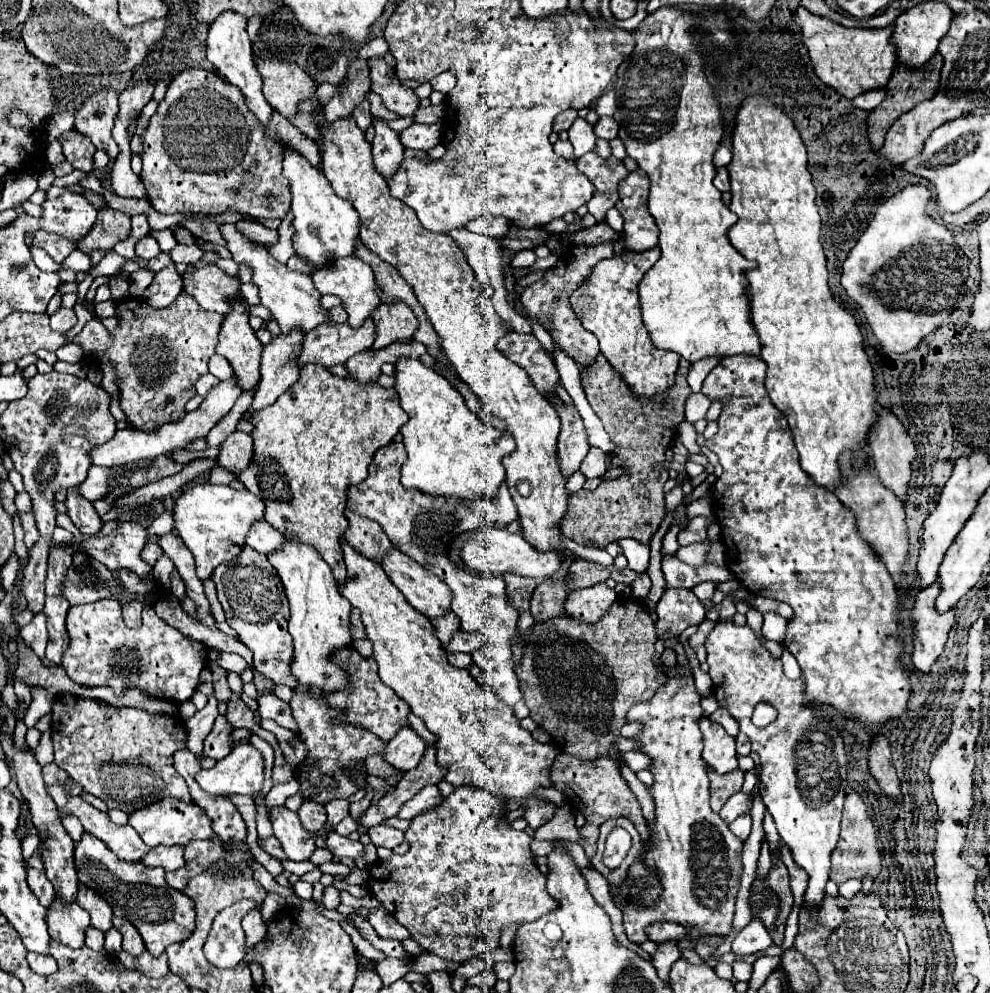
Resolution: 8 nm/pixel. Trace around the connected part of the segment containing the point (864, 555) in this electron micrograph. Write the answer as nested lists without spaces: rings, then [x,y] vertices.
[[[733,355],[733,357],[723,357],[719,361],[719,365],[707,375],[707,379],[703,381],[703,393],[713,401],[713,399],[721,399],[725,403],[721,417],[717,419],[719,423],[719,431],[715,437],[705,441],[705,447],[711,449],[713,453],[717,453],[719,463],[723,465],[723,475],[717,479],[717,483],[713,485],[711,491],[711,499],[713,499],[713,515],[717,519],[717,523],[721,525],[721,539],[725,545],[725,557],[727,557],[727,567],[729,571],[735,575],[737,581],[741,581],[753,595],[761,595],[761,597],[777,597],[779,601],[785,601],[787,605],[791,605],[793,609],[793,619],[789,619],[787,623],[787,633],[785,633],[785,641],[783,647],[789,649],[803,673],[805,679],[805,691],[807,695],[817,703],[817,705],[825,705],[831,703],[831,707],[835,707],[839,711],[841,717],[849,717],[857,723],[861,723],[865,729],[871,729],[873,725],[883,725],[891,719],[897,719],[905,713],[907,709],[907,701],[911,695],[911,685],[909,685],[909,677],[907,673],[901,669],[901,665],[897,663],[899,653],[901,653],[901,643],[899,643],[899,599],[897,599],[897,589],[895,583],[891,579],[891,575],[887,575],[887,569],[879,563],[879,559],[875,559],[875,555],[871,555],[871,547],[867,547],[867,543],[863,543],[863,539],[859,539],[859,533],[855,531],[855,517],[851,515],[851,511],[847,511],[847,507],[843,507],[835,495],[831,495],[829,491],[823,491],[821,487],[815,487],[811,483],[811,477],[799,467],[799,453],[797,447],[793,443],[793,433],[789,429],[787,417],[771,403],[767,391],[765,391],[765,363],[763,359],[741,359],[741,355]]]

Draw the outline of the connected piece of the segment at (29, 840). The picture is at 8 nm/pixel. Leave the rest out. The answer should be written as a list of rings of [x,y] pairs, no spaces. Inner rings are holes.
[[[27,835],[23,839],[23,861],[27,861],[35,853],[35,849],[39,847],[39,843],[41,843],[41,839],[37,835]]]

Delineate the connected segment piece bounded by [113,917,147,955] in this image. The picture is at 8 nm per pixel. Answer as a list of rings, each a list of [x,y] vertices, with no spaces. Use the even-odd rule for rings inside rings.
[[[113,917],[113,927],[123,935],[123,951],[127,951],[129,955],[141,955],[147,951],[139,931],[129,921]]]

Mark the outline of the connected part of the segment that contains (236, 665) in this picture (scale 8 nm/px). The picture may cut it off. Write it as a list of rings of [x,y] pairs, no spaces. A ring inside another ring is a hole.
[[[209,649],[209,659],[215,661],[219,667],[223,667],[227,671],[235,671],[239,675],[247,669],[247,661],[243,657],[239,657],[239,655],[235,655],[235,653],[221,653],[221,655],[217,655],[215,651]]]

